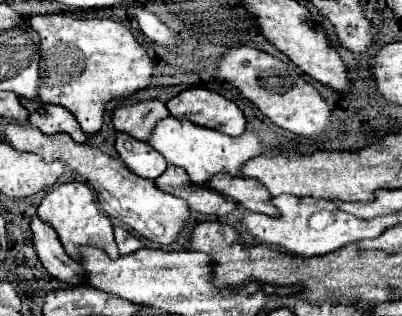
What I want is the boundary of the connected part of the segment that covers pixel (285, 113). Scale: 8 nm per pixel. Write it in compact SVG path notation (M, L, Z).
M232 47L218 59L216 71L222 81L232 83L262 111L262 115L286 131L296 135L314 135L330 123L330 107L320 97L320 93L310 83L306 83L302 75L288 69L284 61L264 51L252 47Z

